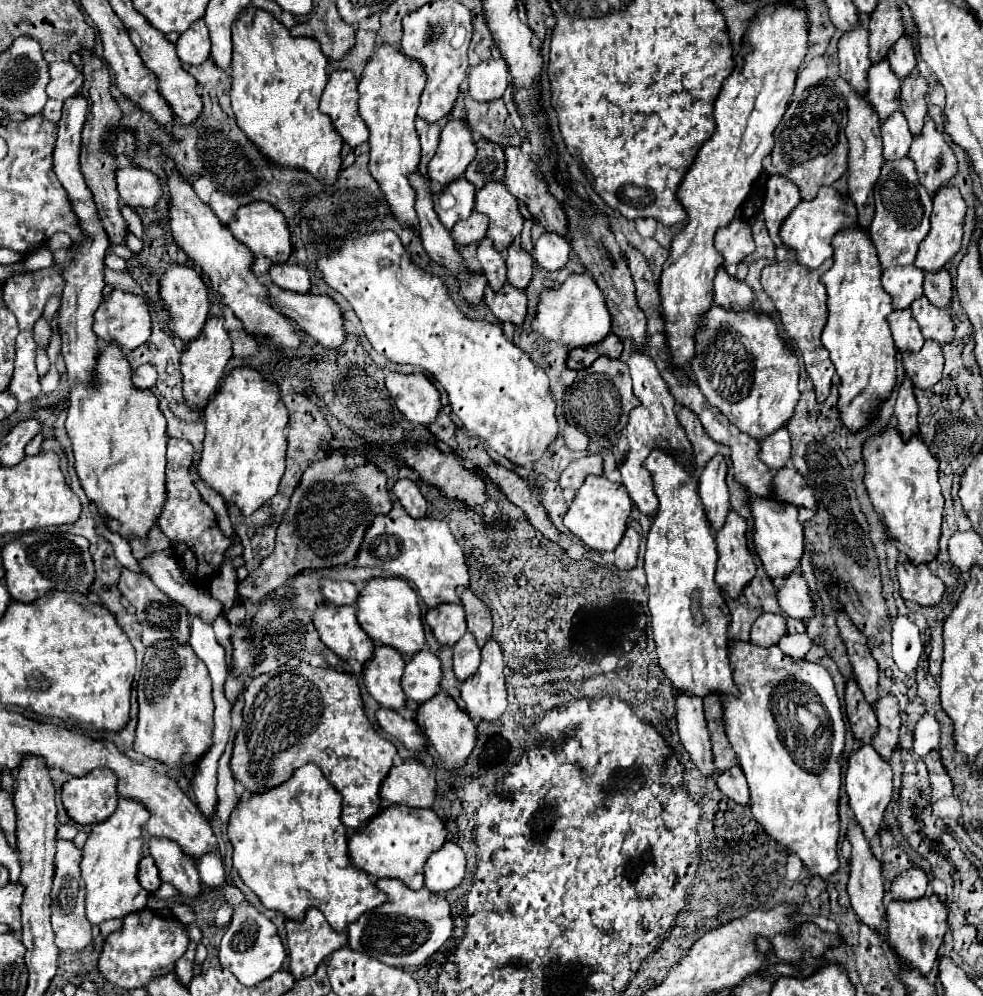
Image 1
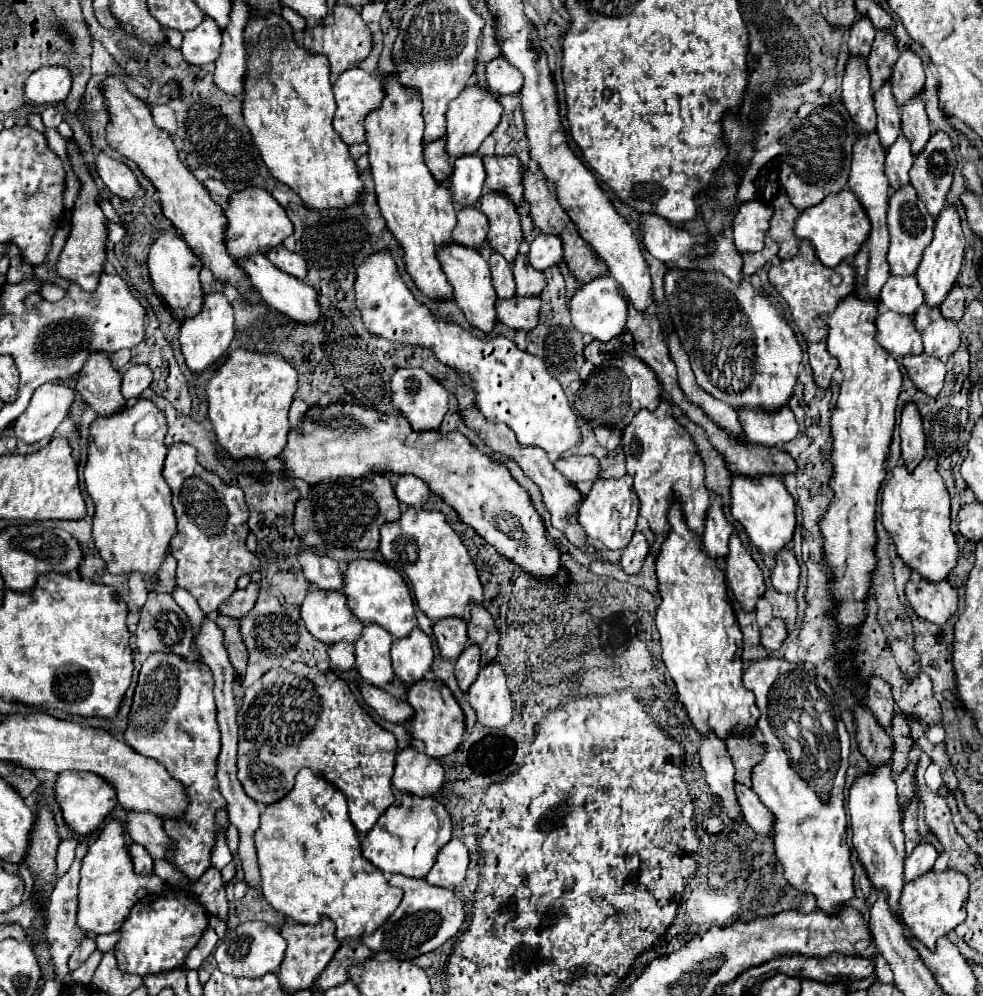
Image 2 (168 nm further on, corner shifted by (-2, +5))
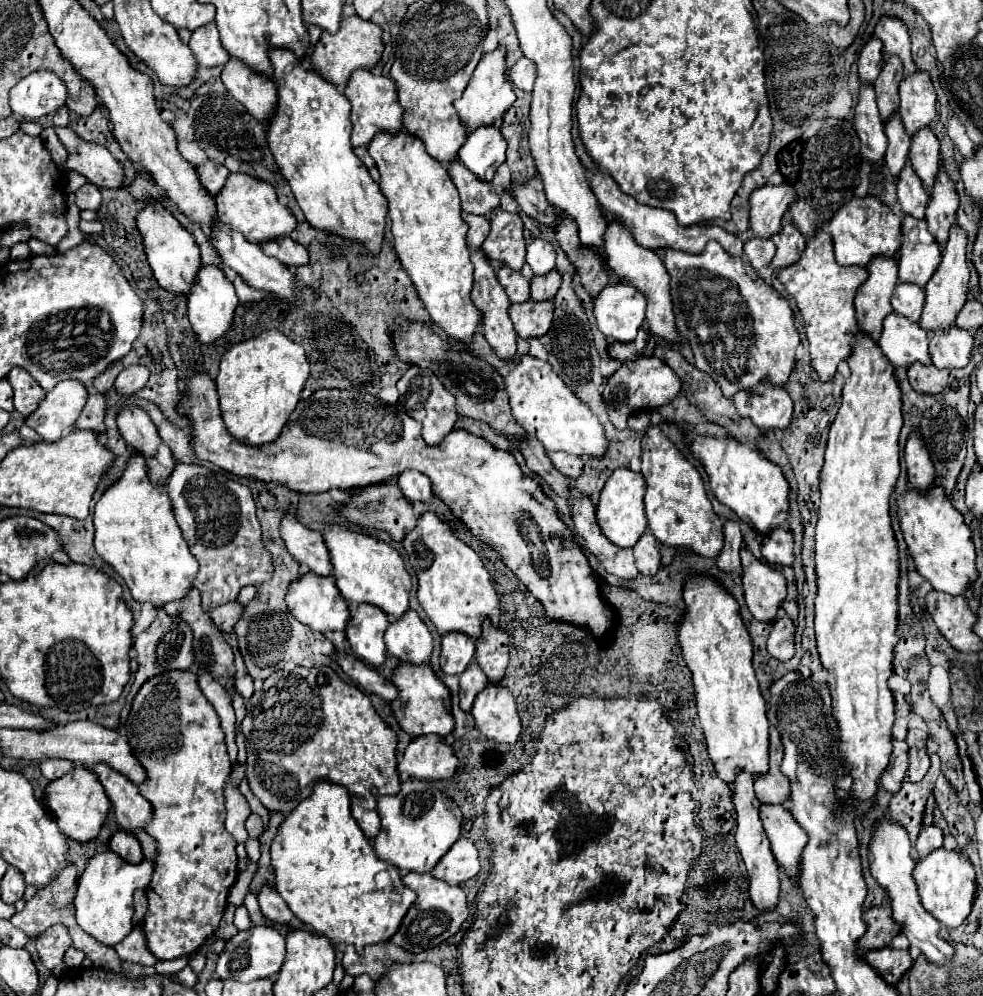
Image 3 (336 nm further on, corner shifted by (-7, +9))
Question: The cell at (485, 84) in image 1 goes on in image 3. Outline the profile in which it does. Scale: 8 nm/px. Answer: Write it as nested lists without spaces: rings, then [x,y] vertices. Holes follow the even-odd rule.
[[[520,58],[516,66],[510,70],[508,78],[512,84],[524,92],[530,92],[534,88],[534,78],[536,78],[536,66],[528,58]]]

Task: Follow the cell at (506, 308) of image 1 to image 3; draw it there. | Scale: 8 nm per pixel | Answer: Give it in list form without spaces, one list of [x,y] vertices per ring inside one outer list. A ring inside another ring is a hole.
[[[522,302],[510,306],[510,318],[520,338],[540,338],[552,324],[552,302]]]

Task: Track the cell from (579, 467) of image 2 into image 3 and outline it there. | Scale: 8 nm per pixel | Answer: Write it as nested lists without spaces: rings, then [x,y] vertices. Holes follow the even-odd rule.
[[[546,452],[550,462],[554,462],[556,470],[566,474],[568,478],[578,478],[582,474],[582,460],[578,456],[570,456],[566,452]]]

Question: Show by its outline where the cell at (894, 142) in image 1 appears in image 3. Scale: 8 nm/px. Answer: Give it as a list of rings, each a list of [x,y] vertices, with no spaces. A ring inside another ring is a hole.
[[[906,166],[900,172],[900,178],[896,180],[898,184],[898,202],[904,214],[922,220],[926,216],[926,206],[928,206],[928,196],[922,188],[922,182],[914,174],[912,166]]]

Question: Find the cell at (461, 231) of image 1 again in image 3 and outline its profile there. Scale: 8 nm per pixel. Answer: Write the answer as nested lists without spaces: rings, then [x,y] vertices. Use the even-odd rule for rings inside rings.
[[[466,212],[462,214],[462,218],[464,218],[464,222],[470,226],[470,230],[468,230],[468,246],[470,246],[472,250],[480,248],[482,242],[486,240],[488,232],[490,232],[490,222],[488,222],[488,218],[486,218],[486,216],[466,214]]]

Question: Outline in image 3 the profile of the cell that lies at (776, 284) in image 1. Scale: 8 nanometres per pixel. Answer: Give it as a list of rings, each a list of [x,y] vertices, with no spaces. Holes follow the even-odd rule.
[[[818,230],[816,238],[808,242],[800,260],[784,270],[780,270],[778,280],[784,284],[788,294],[796,300],[800,314],[804,318],[804,330],[810,344],[812,368],[818,372],[822,382],[830,382],[836,374],[840,360],[846,360],[852,354],[852,344],[858,334],[856,316],[854,316],[854,296],[860,284],[868,278],[868,270],[860,266],[842,268],[834,260],[832,238]]]

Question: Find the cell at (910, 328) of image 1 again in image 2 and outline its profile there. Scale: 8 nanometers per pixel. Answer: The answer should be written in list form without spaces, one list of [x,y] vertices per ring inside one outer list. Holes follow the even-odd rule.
[[[883,312],[877,316],[877,340],[881,346],[895,354],[897,358],[905,354],[921,354],[921,334],[917,334],[917,328],[913,326],[911,316],[903,316],[897,312]]]

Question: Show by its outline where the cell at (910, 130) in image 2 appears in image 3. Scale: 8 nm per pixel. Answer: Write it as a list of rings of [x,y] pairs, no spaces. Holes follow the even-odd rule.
[[[922,128],[918,134],[912,138],[912,148],[910,148],[910,166],[922,180],[922,186],[926,194],[932,194],[932,186],[938,174],[942,160],[940,160],[940,144],[934,132],[928,128]]]

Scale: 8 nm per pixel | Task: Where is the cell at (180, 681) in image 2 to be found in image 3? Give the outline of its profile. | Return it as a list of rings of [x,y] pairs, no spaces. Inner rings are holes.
[[[178,670],[154,676],[140,688],[124,728],[134,756],[138,756],[138,762],[146,770],[146,778],[138,790],[152,804],[152,822],[146,826],[146,832],[158,844],[154,874],[146,888],[148,912],[144,916],[144,934],[148,948],[158,960],[190,956],[216,932],[228,904],[230,886],[238,878],[236,842],[224,830],[224,786],[230,776],[224,732],[214,706],[198,688],[196,676]]]

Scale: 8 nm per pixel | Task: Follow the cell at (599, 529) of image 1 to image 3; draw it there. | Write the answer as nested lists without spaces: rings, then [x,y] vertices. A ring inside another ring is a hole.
[[[616,468],[614,474],[608,478],[604,490],[600,492],[600,504],[596,510],[598,524],[602,534],[620,548],[630,548],[638,542],[638,538],[646,530],[646,514],[644,514],[644,494],[646,494],[646,480],[642,474],[632,472],[630,468]]]

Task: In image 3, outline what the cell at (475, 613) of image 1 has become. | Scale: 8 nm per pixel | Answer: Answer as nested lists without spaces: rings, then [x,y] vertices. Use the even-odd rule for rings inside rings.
[[[488,620],[482,624],[482,636],[476,642],[476,662],[482,668],[482,672],[486,674],[490,684],[500,684],[504,674],[506,674],[506,666],[508,666],[508,634],[500,628],[494,628]]]

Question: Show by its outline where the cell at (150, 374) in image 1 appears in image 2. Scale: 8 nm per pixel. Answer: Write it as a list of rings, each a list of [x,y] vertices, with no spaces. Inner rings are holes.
[[[131,366],[123,374],[121,394],[125,398],[139,398],[141,392],[151,386],[151,380],[153,380],[153,372],[149,370],[149,366]]]

